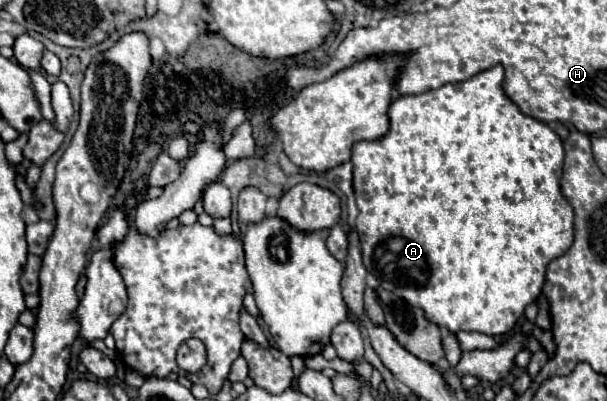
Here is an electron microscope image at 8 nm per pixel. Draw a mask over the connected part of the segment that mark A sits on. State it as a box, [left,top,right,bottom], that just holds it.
[352,65,574,335]

